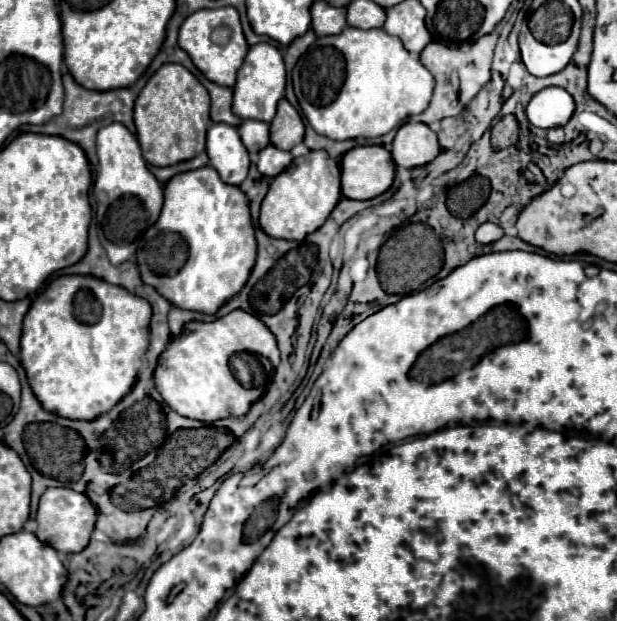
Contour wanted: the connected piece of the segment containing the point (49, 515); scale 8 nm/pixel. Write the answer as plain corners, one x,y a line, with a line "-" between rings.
69,487
49,488
39,500
39,510
37,510
39,528
35,534
41,542
53,546
59,552
65,554
81,552
89,544
95,518
97,518
97,508
91,504
91,500
85,494
79,494

